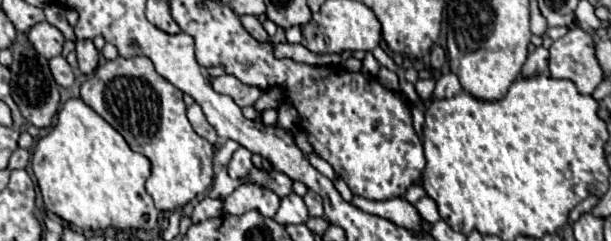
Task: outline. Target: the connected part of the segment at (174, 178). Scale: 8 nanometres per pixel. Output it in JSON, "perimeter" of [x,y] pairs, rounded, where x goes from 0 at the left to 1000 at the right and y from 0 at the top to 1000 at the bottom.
{"perimeter":[[[239,232],[173,249],[131,357],[131,407],[190,531],[219,631],[245,664],[249,722],[239,747],[239,797],[259,871],[298,863],[350,747],[347,598],[314,539],[298,398],[288,357],[252,290]]]}

